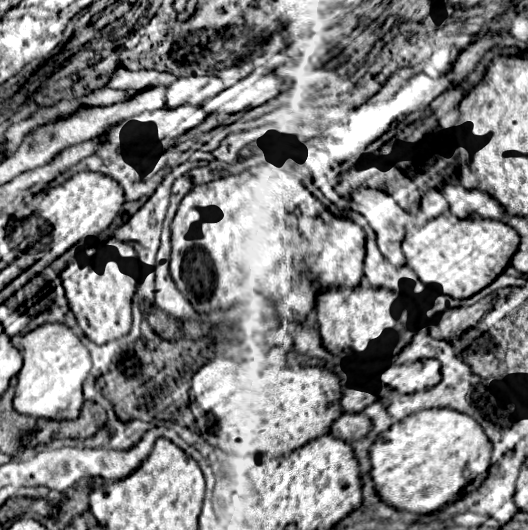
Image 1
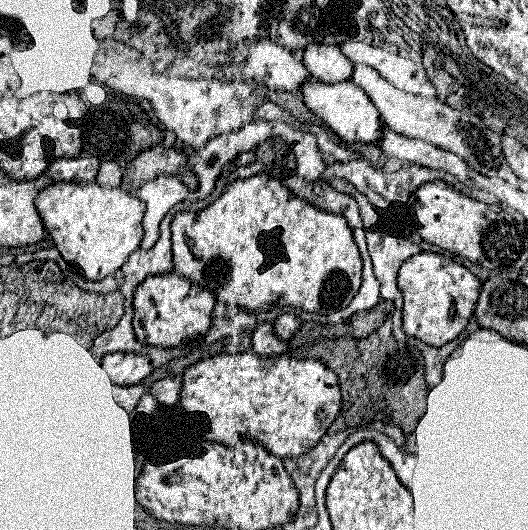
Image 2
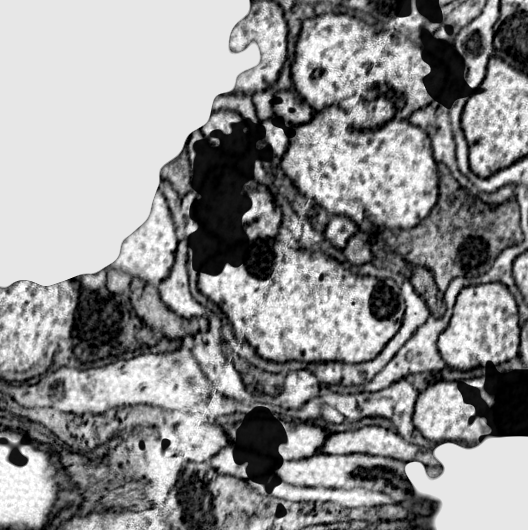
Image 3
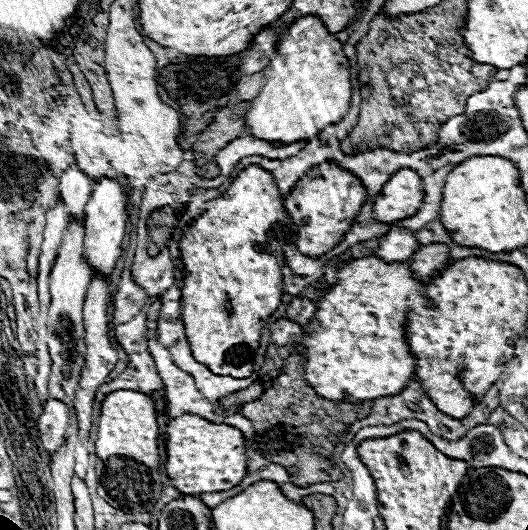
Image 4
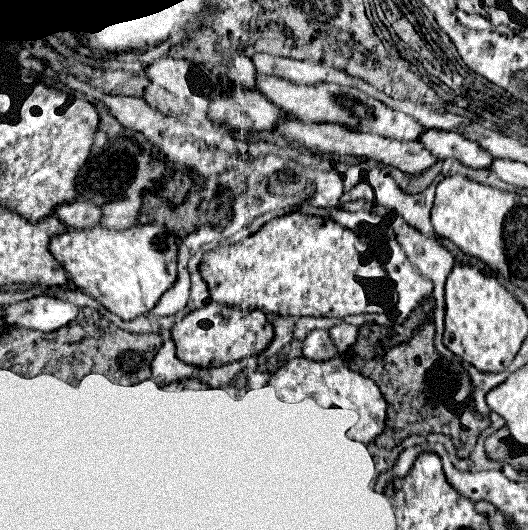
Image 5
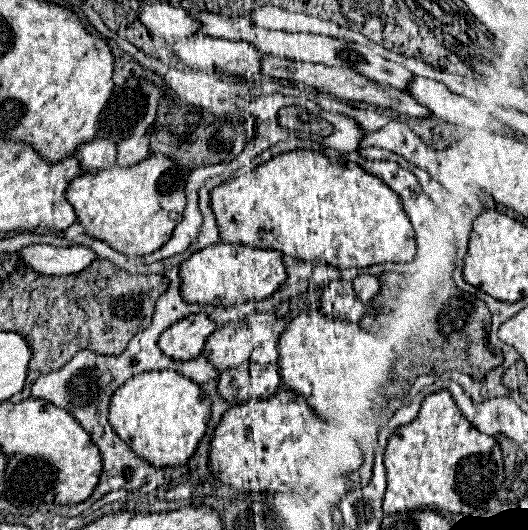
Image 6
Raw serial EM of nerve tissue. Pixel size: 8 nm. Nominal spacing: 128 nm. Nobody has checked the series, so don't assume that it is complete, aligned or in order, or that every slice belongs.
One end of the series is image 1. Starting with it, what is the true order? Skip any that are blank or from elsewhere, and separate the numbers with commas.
1, 2, 3, 4, 5, 6

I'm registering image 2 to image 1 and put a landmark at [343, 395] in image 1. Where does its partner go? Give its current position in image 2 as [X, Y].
[168, 388]

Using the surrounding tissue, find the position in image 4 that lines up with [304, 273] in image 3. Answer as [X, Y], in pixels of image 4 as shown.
[269, 270]

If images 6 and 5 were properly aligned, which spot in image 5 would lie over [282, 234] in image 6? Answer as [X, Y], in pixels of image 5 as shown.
[272, 290]

